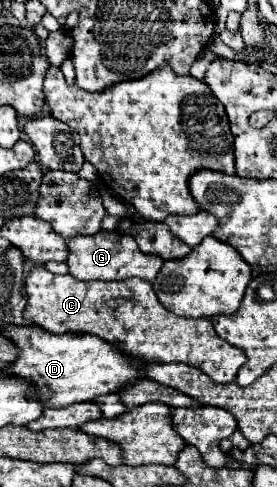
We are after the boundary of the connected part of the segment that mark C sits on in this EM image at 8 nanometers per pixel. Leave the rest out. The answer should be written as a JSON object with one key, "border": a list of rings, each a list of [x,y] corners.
{"border":[[[34,266],[26,278],[24,318],[52,332],[94,334],[110,344],[126,344],[124,354],[146,364],[188,364],[208,374],[216,384],[234,382],[238,368],[246,362],[242,350],[226,344],[206,318],[180,318],[158,304],[152,284],[140,278],[122,282],[80,282],[74,276],[58,276],[44,266]]]}

